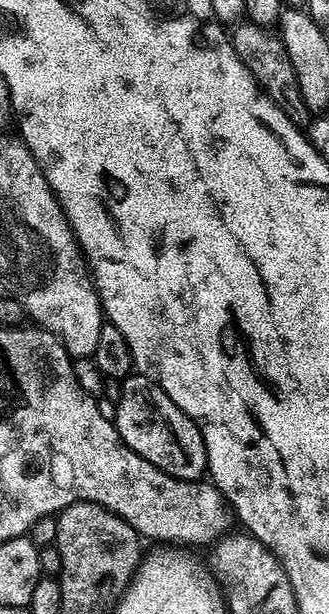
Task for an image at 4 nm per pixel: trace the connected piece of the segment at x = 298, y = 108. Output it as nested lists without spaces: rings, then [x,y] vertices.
[[[249,19],[235,24],[233,29],[228,40],[234,46],[240,63],[244,63],[246,70],[254,76],[254,82],[258,84],[273,105],[280,107],[280,111],[284,111],[284,115],[288,115],[290,122],[299,127],[305,126],[311,120],[312,111],[306,106],[300,95],[300,83],[296,83],[296,71],[292,71],[292,63],[284,51],[281,37],[267,26],[258,25],[257,22]]]

